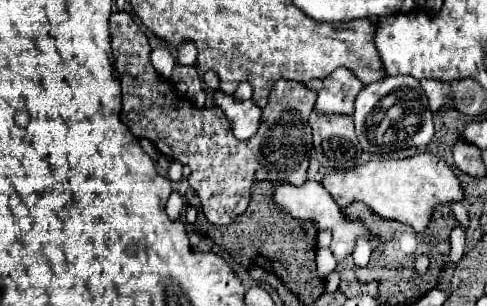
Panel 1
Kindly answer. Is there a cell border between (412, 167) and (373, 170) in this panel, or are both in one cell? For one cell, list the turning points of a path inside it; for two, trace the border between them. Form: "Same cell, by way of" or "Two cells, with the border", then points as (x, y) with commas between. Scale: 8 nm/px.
Same cell, by way of (392, 173)

